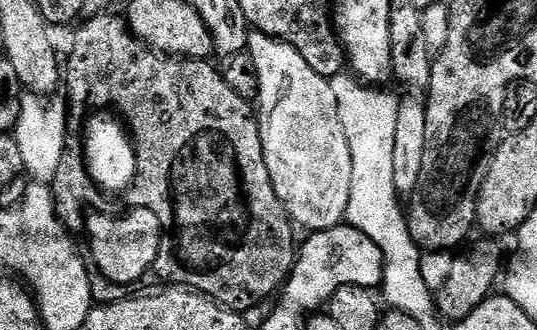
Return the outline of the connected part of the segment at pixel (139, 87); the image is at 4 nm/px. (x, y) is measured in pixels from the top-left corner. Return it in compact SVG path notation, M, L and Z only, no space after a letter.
M93 16L73 36L73 49L67 56L67 64L64 63L63 66L63 86L67 88L69 94L67 98L72 115L74 112L75 115L84 117L90 110L95 112L113 110L109 108L115 106L121 111L119 116L132 139L137 159L137 173L132 184L124 193L123 199L129 203L127 205L130 209L146 208L154 211L162 224L161 248L154 260L152 275L157 275L161 280L169 280L165 282L170 285L200 292L201 295L208 296L210 300L222 304L224 308L231 308L235 312L245 314L248 313L248 308L253 308L260 300L267 299L276 289L278 291L288 279L297 253L296 243L293 244L295 226L289 219L289 215L286 214L286 208L279 202L270 175L267 173L262 152L261 124L252 103L235 94L227 85L224 75L218 69L216 72L209 63L208 59L178 58L155 52L131 35L129 25L122 17L120 20L117 16Z

